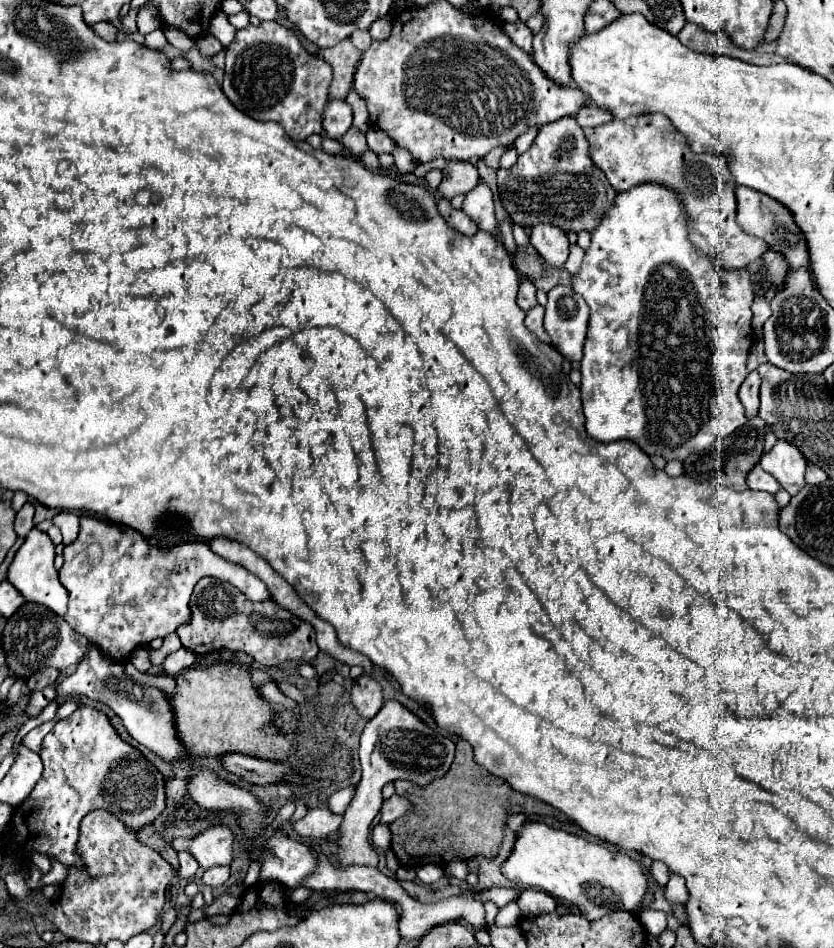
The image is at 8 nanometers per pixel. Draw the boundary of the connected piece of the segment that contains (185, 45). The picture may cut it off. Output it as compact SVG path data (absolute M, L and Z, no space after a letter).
M163 27L163 33L165 33L169 45L173 45L175 49L179 49L181 53L187 53L187 51L195 45L193 39L189 39L185 33L179 33L179 31L175 31L175 29L165 29L165 27Z

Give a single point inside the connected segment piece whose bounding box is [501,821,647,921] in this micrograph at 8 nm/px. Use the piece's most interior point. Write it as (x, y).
(578, 871)

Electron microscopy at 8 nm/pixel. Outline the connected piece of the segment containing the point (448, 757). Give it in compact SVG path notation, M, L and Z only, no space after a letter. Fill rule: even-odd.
M391 699L385 701L385 705L381 707L381 711L365 725L363 733L361 733L361 741L359 741L359 761L361 761L361 781L355 789L355 795L347 807L347 813L343 815L343 823L341 823L341 845L339 845L339 857L343 865L367 865L367 867L377 867L377 853L371 849L369 845L369 825L375 819L375 815L381 809L383 803L383 795L381 789L385 783L397 781L397 779L405 779L411 781L419 787L433 783L435 779L441 779L451 761L453 761L453 739L451 737L441 737L435 735L433 729L429 729L419 717L415 717L407 707L403 707L399 701Z

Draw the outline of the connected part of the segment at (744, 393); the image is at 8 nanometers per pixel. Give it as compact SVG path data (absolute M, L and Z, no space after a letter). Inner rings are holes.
M751 371L745 377L745 381L739 389L739 399L745 405L745 415L747 417L757 415L757 409L759 409L759 383L761 383L761 379L759 379L757 371Z

